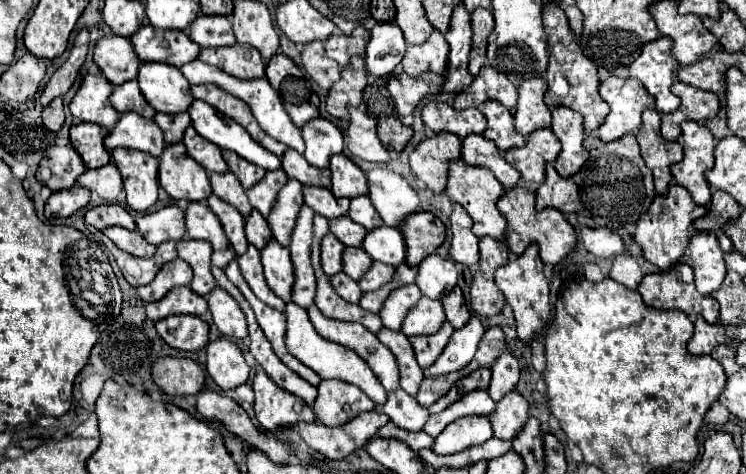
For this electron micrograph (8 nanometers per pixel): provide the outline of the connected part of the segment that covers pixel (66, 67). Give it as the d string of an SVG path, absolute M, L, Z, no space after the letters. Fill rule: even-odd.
M82 29L74 41L74 47L70 51L70 57L66 59L66 63L50 77L50 81L46 83L42 95L40 95L40 103L46 107L54 97L60 97L64 91L70 89L70 85L76 81L78 69L82 67L86 53L88 53L88 41L90 41L90 33L88 29Z

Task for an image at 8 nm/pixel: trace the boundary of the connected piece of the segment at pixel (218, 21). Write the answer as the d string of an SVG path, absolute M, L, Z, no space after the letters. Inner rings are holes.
M200 15L192 23L190 39L200 47L226 47L236 43L228 17L220 15Z

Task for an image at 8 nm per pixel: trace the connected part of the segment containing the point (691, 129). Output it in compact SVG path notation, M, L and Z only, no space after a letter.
M684 121L680 141L684 149L684 159L680 163L674 163L670 167L670 173L676 183L688 189L696 203L708 205L710 185L704 179L704 171L714 165L714 137L702 123Z

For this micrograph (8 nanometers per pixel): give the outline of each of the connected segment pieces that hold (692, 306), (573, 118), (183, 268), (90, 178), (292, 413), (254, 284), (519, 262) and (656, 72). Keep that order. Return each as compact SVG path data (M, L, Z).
M678 263L676 267L672 267L670 271L662 271L662 273L650 273L642 279L638 293L642 295L644 303L648 307L654 309L680 309L684 311L690 319L694 317L704 317L708 323L716 323L718 321L718 303L714 297L708 295L700 295L694 287L694 273L692 267L686 263Z
M554 107L552 109L552 133L562 143L562 151L558 153L554 167L562 177L574 175L584 161L588 159L588 151L582 147L584 141L584 125L580 113L568 107Z
M174 259L170 263L166 263L160 273L154 277L152 283L138 287L138 295L142 297L142 301L152 303L152 301L160 301L170 289L180 287L180 285L190 285L192 281L192 269L188 263Z
M110 161L108 165L98 167L98 169L86 169L78 177L76 185L94 191L106 203L114 203L116 197L122 193L122 175L118 167Z
M258 369L254 381L252 381L256 401L254 401L254 411L258 423L266 431L276 431L276 429L292 429L298 425L298 421L314 423L314 411L304 405L296 395L280 389L274 381L266 377L262 369Z
M250 245L248 251L246 251L244 255L240 255L236 261L238 261L238 265L240 265L240 271L242 271L246 283L248 283L250 289L254 291L254 295L256 295L262 303L266 303L266 305L270 305L270 307L274 307L274 309L278 309L278 311L284 311L286 303L272 293L272 289L268 287L268 283L266 283L266 279L264 279L262 263L260 263L260 251L258 251L254 245Z
M528 245L522 255L516 259L510 259L506 265L496 269L496 285L502 289L506 301L514 309L518 337L524 343L530 343L536 331L542 331L546 327L546 321L550 317L550 303L548 303L548 279L542 269L542 259L538 255L538 245Z
M668 37L646 43L640 57L630 65L630 77L642 81L646 91L656 99L660 113L672 113L680 107L680 99L670 91L680 67L670 53L670 45L672 41L668 41Z

